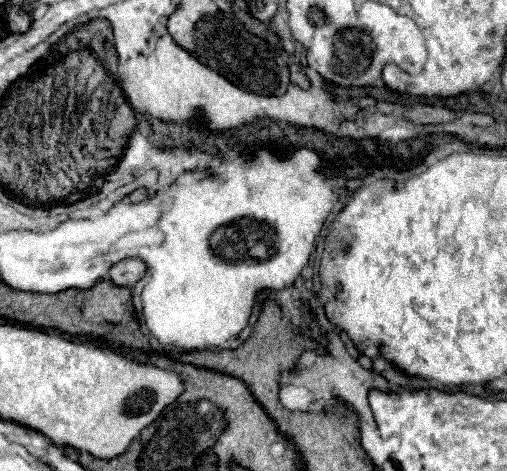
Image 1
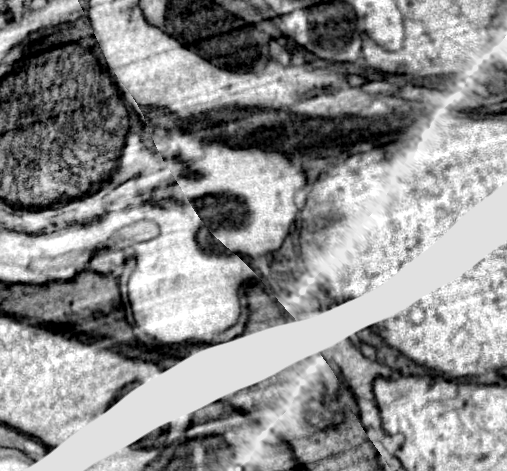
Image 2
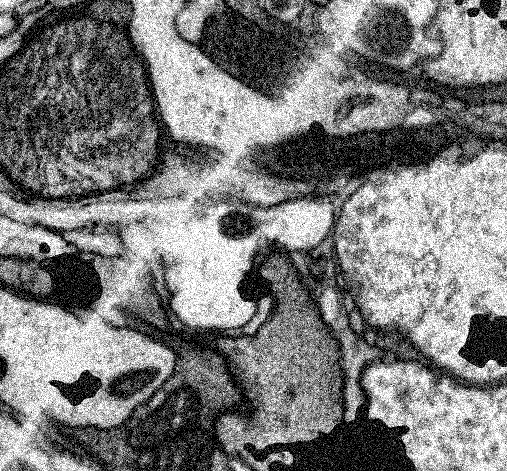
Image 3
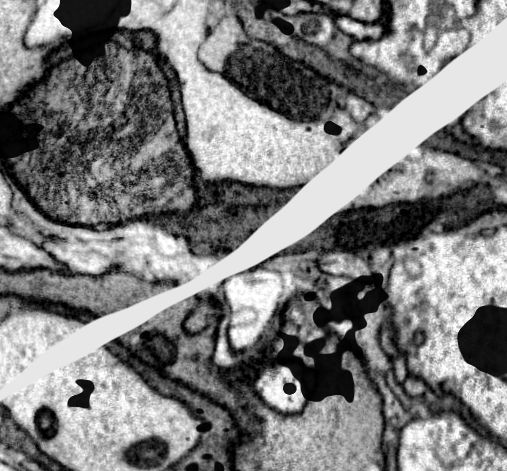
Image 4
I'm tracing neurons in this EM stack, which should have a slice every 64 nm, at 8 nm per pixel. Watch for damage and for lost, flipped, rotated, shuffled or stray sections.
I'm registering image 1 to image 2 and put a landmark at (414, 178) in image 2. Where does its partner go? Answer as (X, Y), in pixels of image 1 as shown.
(430, 220)

